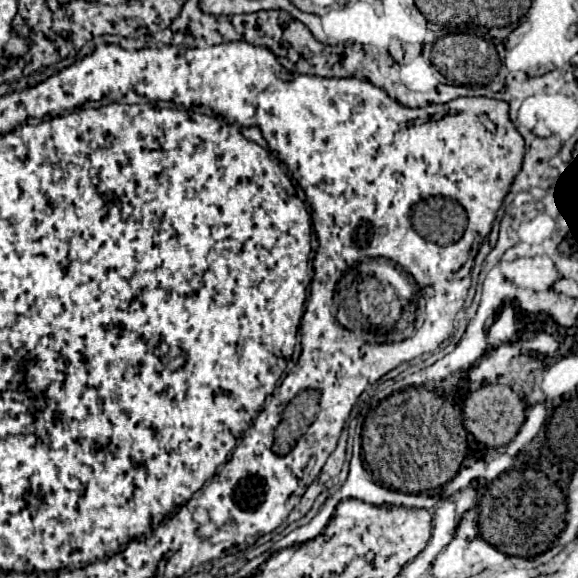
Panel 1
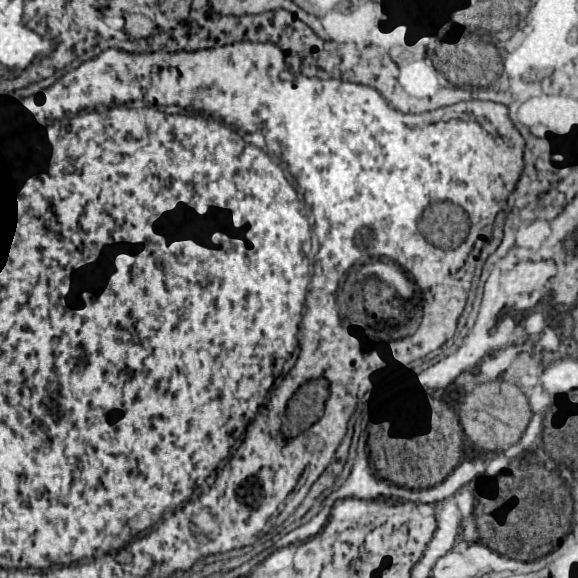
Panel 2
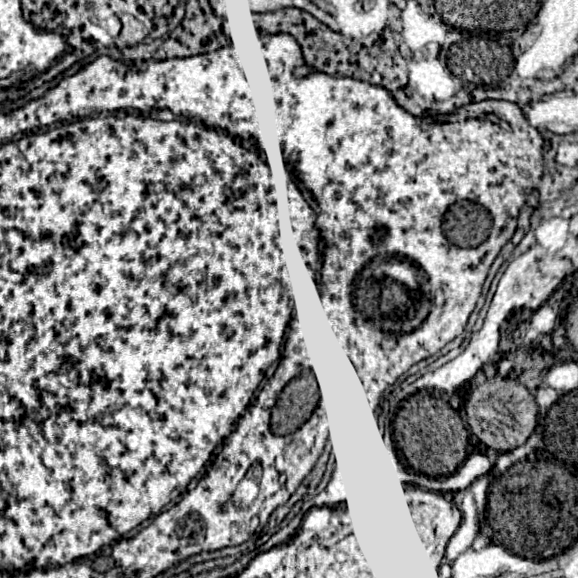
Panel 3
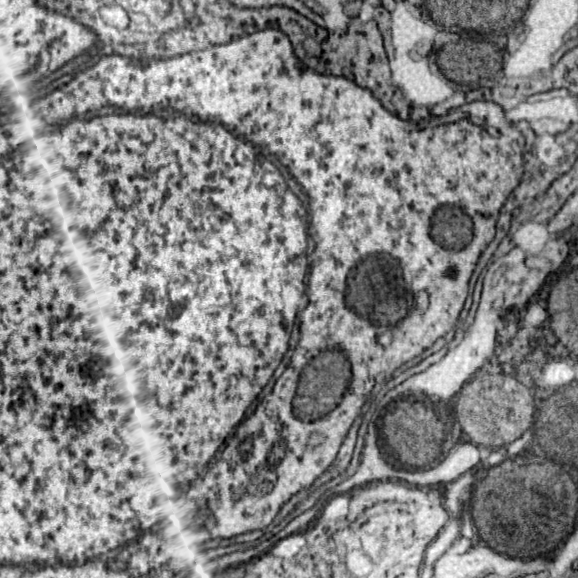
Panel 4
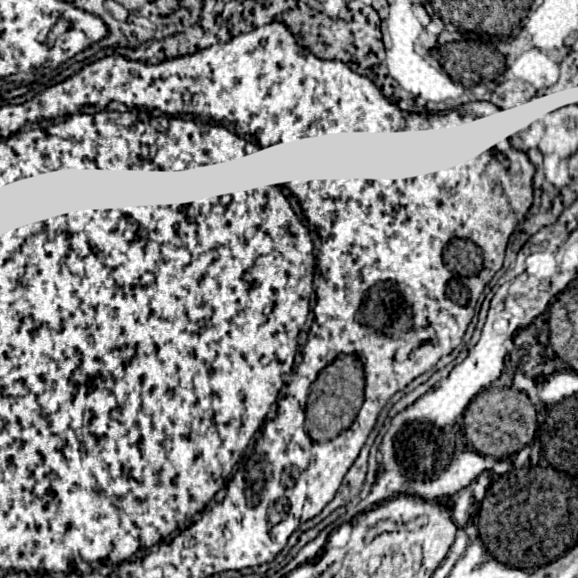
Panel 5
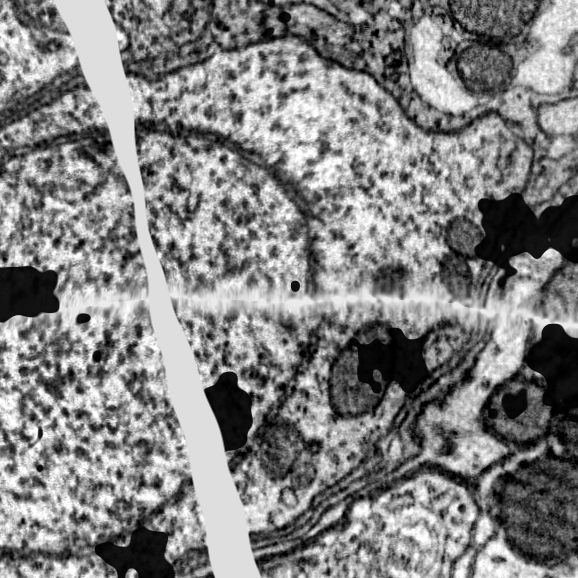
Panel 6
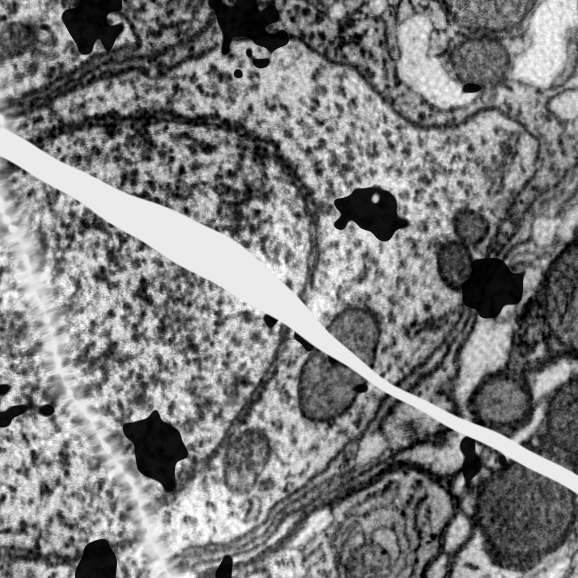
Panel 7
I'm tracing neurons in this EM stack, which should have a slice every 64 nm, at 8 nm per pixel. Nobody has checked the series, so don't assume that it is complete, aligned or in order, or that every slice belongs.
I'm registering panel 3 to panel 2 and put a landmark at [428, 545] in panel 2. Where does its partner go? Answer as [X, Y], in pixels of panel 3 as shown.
[448, 539]

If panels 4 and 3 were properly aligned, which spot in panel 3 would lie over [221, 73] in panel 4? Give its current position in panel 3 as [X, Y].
[214, 82]

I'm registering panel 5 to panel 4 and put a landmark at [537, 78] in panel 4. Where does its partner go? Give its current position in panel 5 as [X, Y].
[538, 80]

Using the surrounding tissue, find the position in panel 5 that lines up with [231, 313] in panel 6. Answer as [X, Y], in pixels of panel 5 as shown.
[219, 330]

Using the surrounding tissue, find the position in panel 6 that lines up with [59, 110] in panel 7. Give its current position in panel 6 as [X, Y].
[30, 134]

